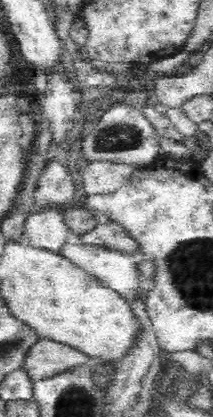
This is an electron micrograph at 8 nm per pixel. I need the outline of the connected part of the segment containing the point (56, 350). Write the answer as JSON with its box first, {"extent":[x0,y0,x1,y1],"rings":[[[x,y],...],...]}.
{"extent":[22,338,89,383],"rings":[[[40,338],[25,355],[22,369],[29,374],[29,380],[33,383],[79,368],[89,360],[85,354],[75,352],[65,344]]]}

